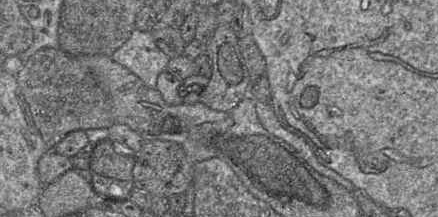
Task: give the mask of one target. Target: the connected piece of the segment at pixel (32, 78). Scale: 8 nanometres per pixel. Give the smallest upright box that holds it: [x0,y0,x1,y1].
[16,48,114,150]

